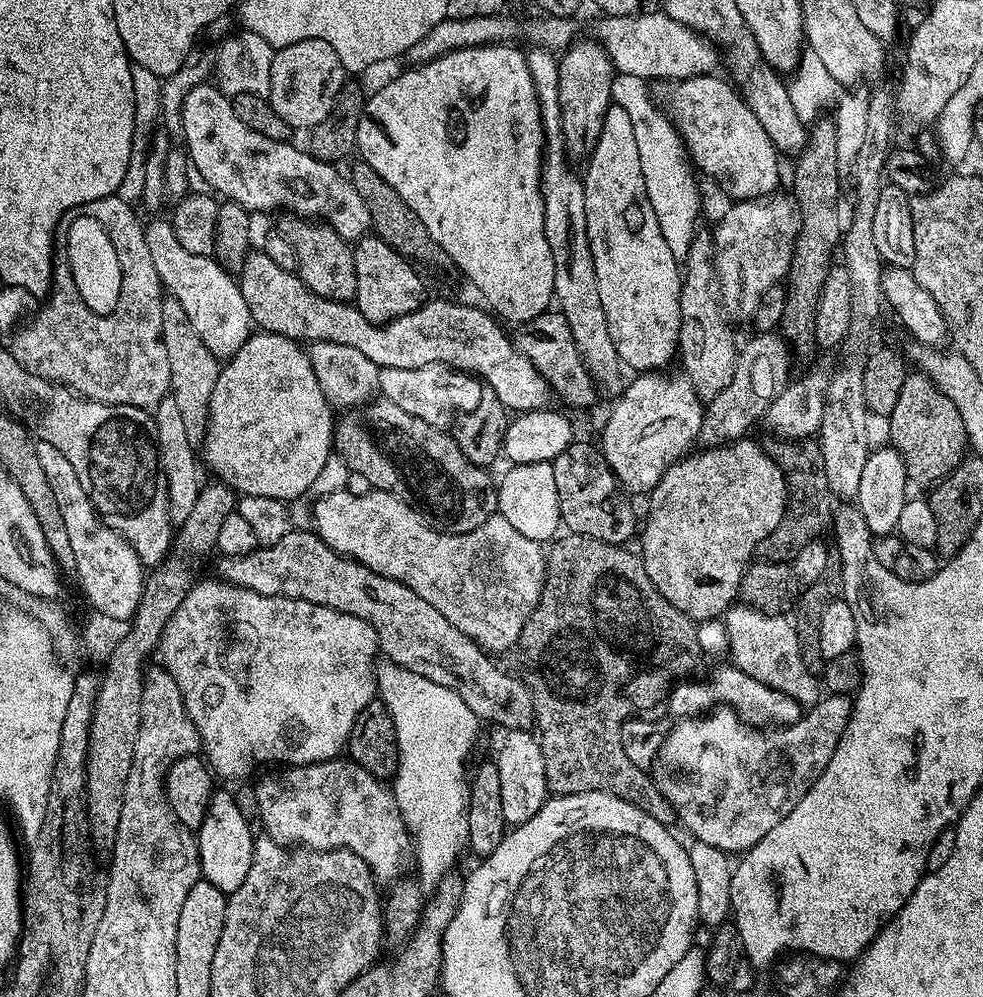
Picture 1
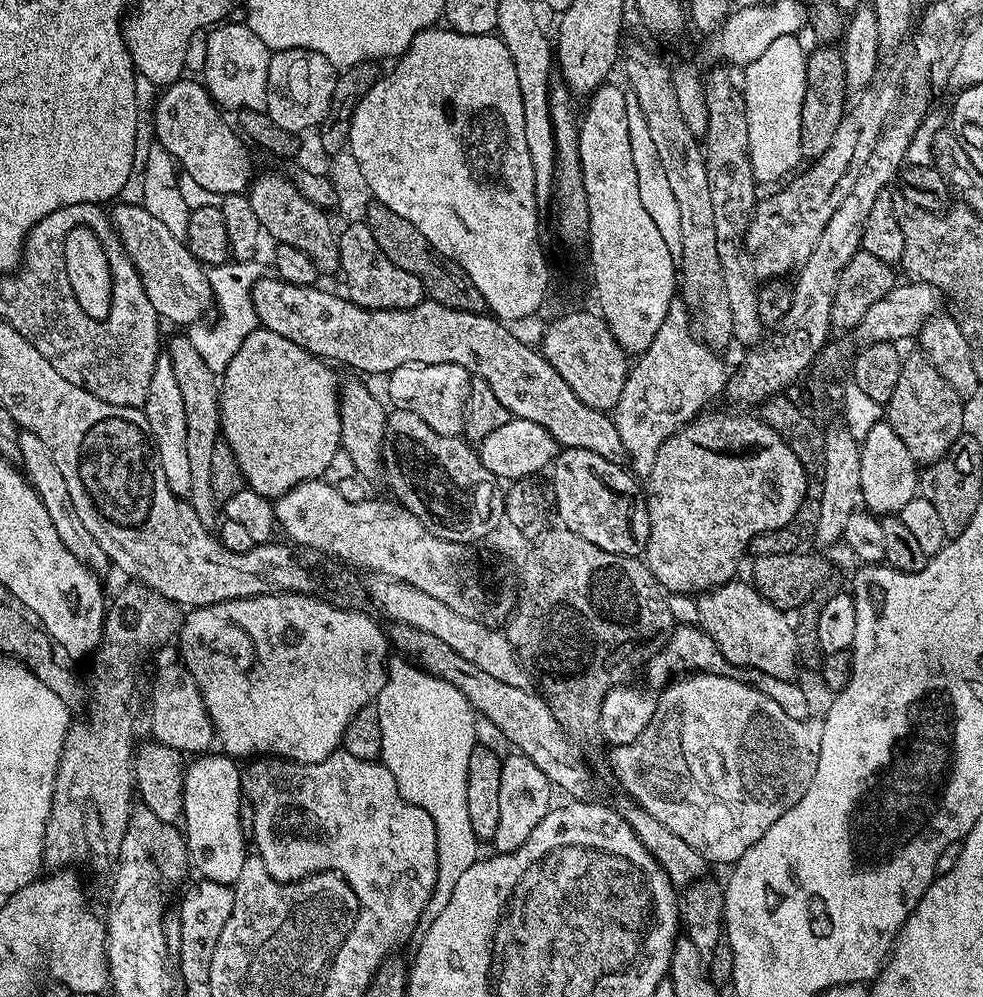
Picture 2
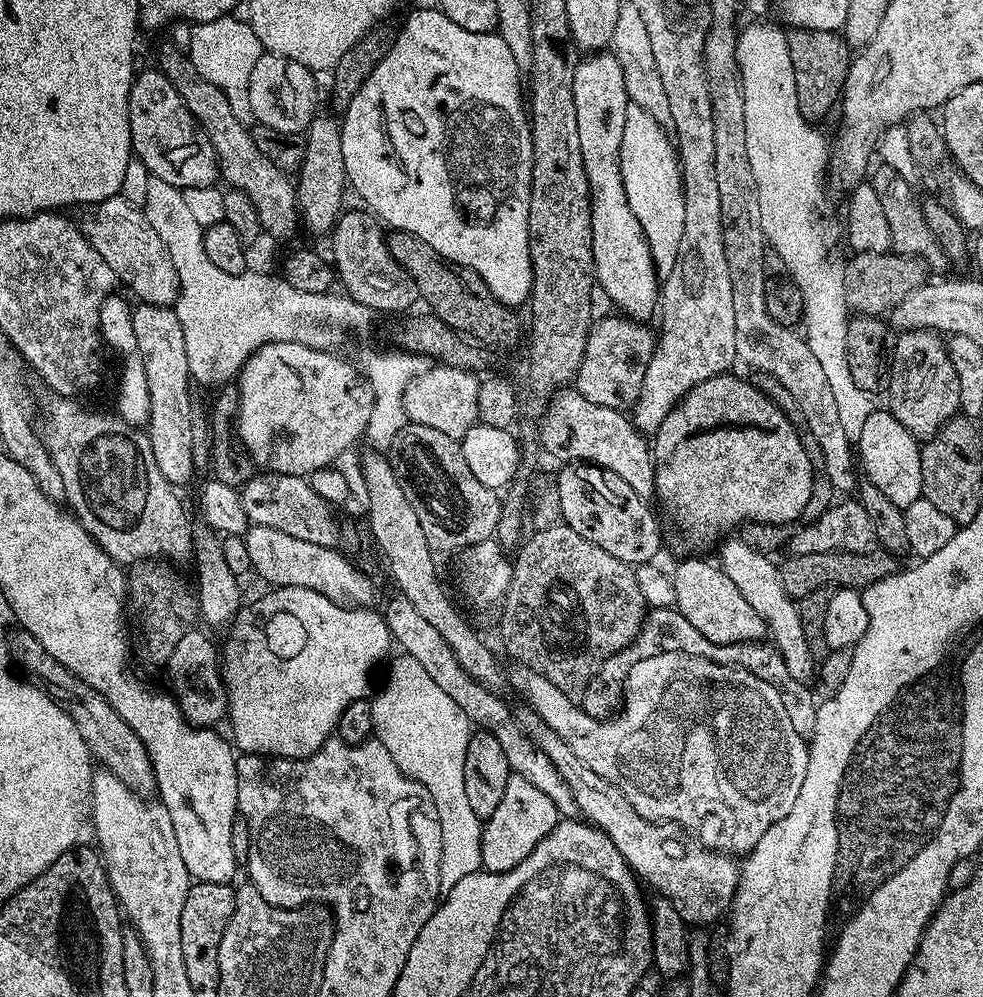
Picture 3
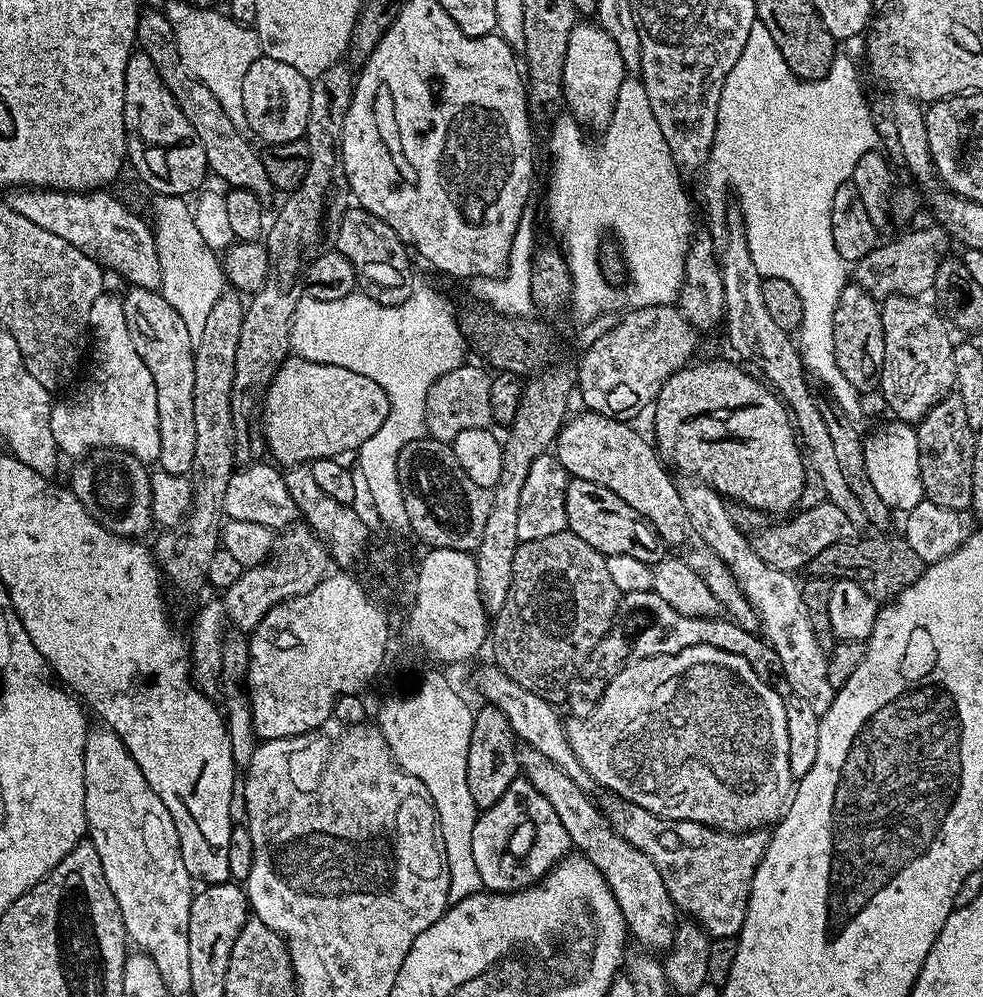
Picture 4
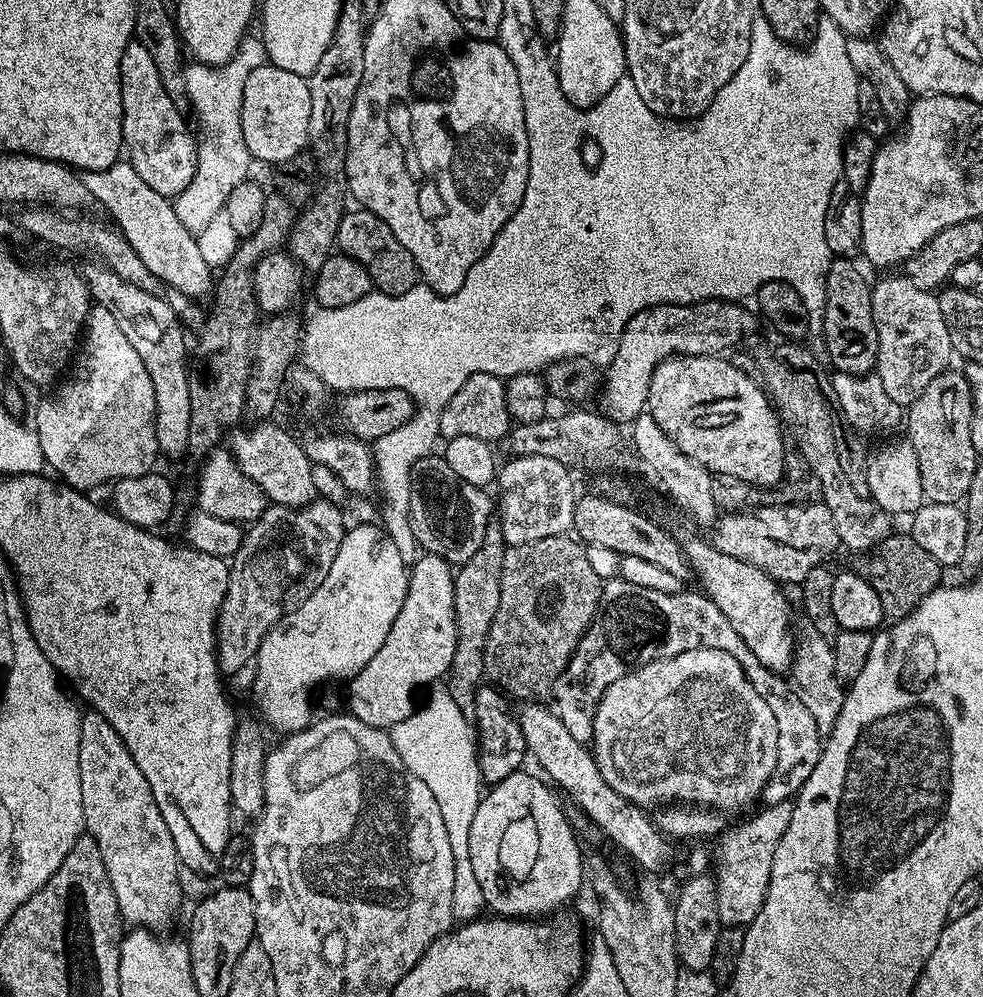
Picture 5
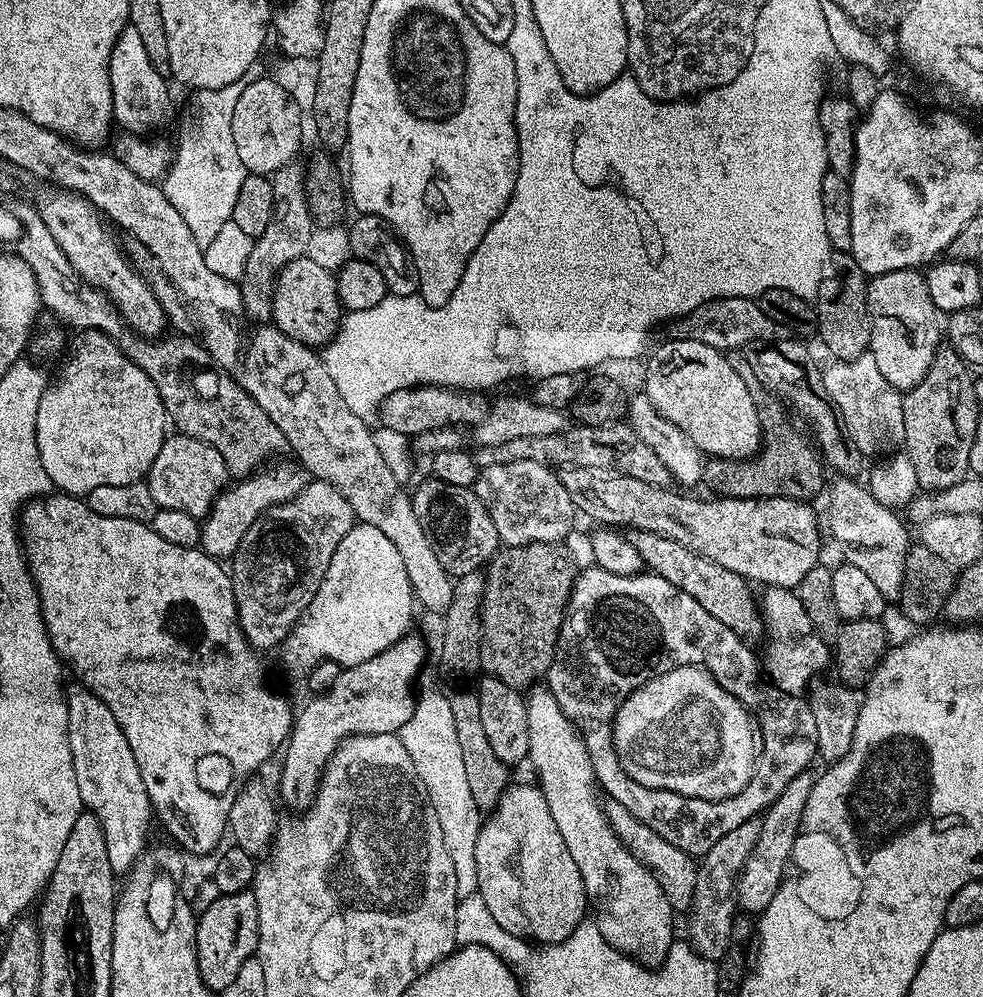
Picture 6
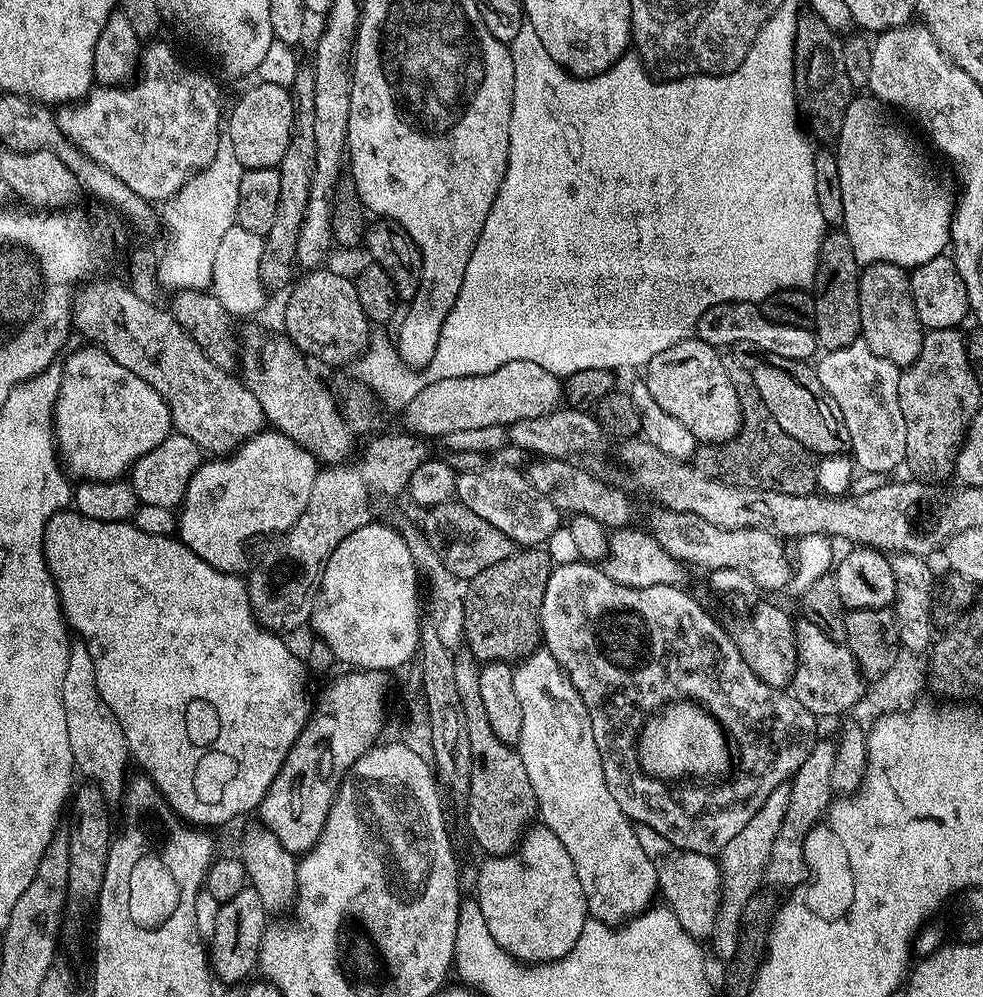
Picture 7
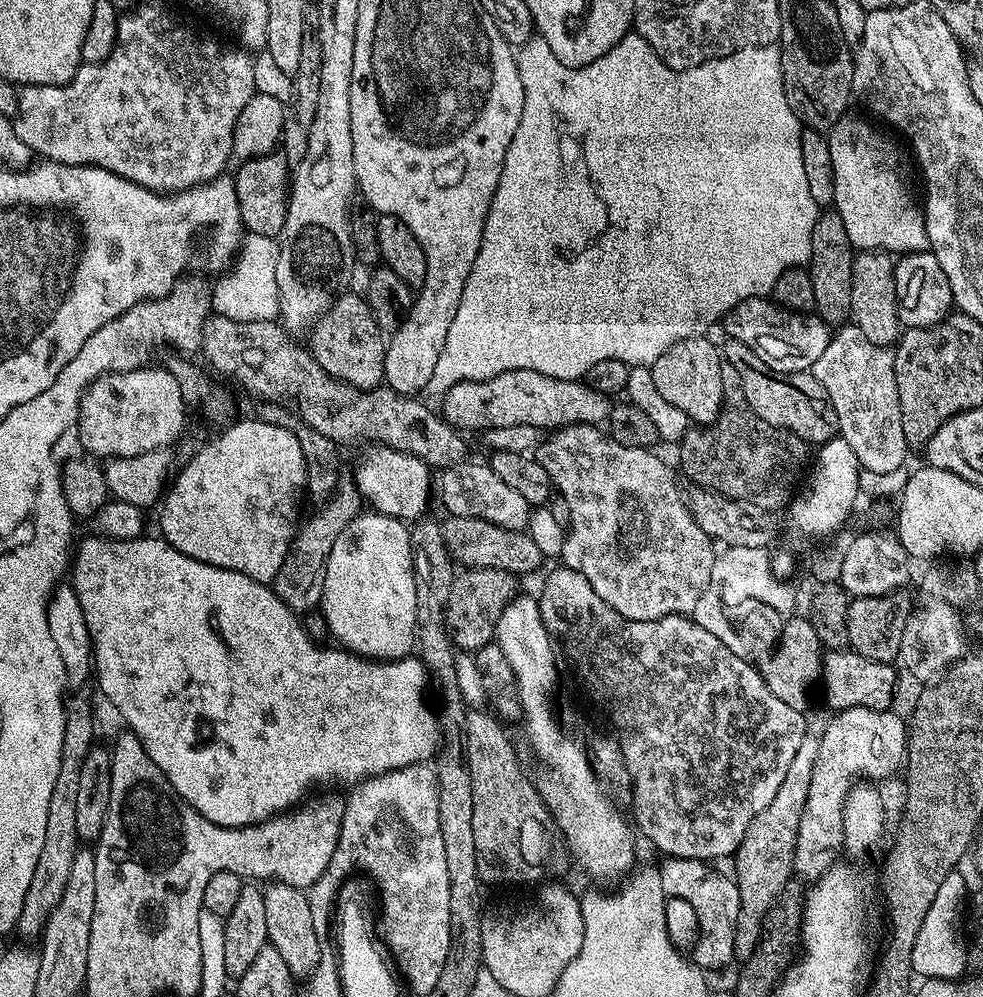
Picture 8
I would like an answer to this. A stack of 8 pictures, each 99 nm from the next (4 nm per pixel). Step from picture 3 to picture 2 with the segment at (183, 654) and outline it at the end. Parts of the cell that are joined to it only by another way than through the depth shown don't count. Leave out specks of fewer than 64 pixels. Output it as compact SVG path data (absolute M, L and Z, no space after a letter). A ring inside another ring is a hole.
M169 642L159 649L154 656L154 664L157 664L156 673L152 676L152 736L157 744L165 744L181 754L204 754L209 751L211 744L217 743L216 728L212 724L210 714L206 710L206 702L194 682L194 678L188 673L183 659L175 643Z

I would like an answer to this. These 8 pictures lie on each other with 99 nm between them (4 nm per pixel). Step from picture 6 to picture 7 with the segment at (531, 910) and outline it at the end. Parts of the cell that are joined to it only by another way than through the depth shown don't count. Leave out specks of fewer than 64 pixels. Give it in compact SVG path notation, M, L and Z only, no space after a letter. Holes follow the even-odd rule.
M532 826L525 832L515 854L494 856L485 861L476 876L474 899L482 910L482 918L494 942L498 942L498 946L502 946L512 959L529 966L560 960L570 954L570 950L574 950L574 942L578 942L578 934L582 934L582 926L590 917L586 894L582 894L582 882L578 882L578 870L574 870L574 862L570 862L566 846L558 842L550 829Z

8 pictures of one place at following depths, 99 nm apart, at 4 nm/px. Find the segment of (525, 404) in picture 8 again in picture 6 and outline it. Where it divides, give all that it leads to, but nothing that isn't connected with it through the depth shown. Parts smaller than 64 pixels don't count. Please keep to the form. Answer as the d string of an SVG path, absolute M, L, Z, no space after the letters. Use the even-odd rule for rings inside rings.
M421 386L418 388L403 388L402 390L394 390L394 394L390 394L384 399L383 404L378 409L379 419L384 419L384 424L389 428L389 433L397 436L407 436L415 438L424 432L432 432L436 428L450 428L453 426L469 426L475 425L487 409L483 396L476 390L457 390L454 388L433 388L431 386Z

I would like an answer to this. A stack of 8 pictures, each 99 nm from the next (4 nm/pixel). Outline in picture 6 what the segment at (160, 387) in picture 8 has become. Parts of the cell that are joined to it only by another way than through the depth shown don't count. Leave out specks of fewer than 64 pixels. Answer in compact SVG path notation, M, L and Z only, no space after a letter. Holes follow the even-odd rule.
M82 328L71 337L66 348L68 361L64 364L64 369L60 372L57 380L53 379L49 383L48 389L42 394L42 402L38 404L38 422L36 423L36 441L38 442L38 454L42 458L42 467L46 469L46 474L50 478L53 489L70 496L87 497L90 490L95 490L98 486L126 486L127 484L139 484L145 479L154 466L154 458L158 458L158 450L162 450L166 439L164 424L166 425L166 413L164 403L160 397L160 390L154 386L154 382L130 358L126 358L124 351L116 345L115 340L111 340L108 335L99 328Z

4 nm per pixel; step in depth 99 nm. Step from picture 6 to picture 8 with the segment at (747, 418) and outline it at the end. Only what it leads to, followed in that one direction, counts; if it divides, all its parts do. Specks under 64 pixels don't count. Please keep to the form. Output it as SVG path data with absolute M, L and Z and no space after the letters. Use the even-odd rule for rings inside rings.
M695 336L670 346L670 350L666 350L666 354L662 354L662 358L655 360L650 367L662 398L666 398L666 402L671 402L673 406L678 406L678 410L682 410L682 414L686 414L693 425L703 426L715 424L721 419L724 376L720 373L720 364L722 368L721 349L715 348L708 338Z

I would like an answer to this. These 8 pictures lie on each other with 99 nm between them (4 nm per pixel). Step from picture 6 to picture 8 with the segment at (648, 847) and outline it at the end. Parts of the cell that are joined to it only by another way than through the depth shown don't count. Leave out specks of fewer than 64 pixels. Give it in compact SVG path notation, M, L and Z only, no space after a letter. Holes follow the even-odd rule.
M667 857L663 862L659 869L665 897L685 900L696 913L700 941L697 942L696 949L690 952L692 963L705 970L724 968L728 963L733 963L734 930L737 926L738 910L741 908L735 879L703 860Z

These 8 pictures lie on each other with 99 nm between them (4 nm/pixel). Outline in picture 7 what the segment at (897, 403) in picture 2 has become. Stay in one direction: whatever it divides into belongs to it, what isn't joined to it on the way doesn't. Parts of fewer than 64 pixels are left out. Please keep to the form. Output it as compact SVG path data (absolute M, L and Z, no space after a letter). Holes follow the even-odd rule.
M878 262L863 265L858 282L858 306L860 307L862 338L868 343L870 350L874 350L874 354L886 358L890 363L897 366L907 366L914 362L914 358L918 358L918 350L922 350L926 331L912 305L908 278L909 273L905 269L899 268L897 264Z

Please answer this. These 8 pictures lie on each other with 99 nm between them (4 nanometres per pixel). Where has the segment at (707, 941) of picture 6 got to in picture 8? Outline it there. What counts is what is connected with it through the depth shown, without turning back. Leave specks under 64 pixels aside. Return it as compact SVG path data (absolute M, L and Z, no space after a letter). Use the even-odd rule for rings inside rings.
M812 722L807 725L802 744L782 778L782 786L778 786L778 794L774 794L770 806L766 806L762 814L752 819L735 850L734 879L738 886L738 897L741 898L741 908L738 910L737 926L734 930L734 957L737 961L746 961L750 954L754 954L760 941L760 933L764 930L764 919L772 909L772 903L778 898L778 894L782 894L782 886L786 886L786 882L793 879L792 863L798 838L798 822L802 806L806 806L810 774L814 774L814 758L818 758L818 746L823 734L823 723Z

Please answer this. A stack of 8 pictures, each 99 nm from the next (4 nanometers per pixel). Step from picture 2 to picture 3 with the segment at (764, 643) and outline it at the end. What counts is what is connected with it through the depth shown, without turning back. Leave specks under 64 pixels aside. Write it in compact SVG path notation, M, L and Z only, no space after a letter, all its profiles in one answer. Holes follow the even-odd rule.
M684 560L676 569L670 572L674 588L675 609L681 612L705 638L715 644L737 644L754 640L763 641L766 636L764 619L742 598L742 593L734 582L730 582L723 568L708 560Z

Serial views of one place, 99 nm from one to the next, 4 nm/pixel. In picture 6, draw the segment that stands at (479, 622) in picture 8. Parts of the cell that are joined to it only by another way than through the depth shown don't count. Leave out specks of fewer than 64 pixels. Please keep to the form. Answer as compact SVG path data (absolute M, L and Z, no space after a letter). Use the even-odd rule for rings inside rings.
M559 543L557 544L530 544L501 547L500 551L488 561L484 577L484 597L480 607L480 666L489 676L497 676L506 686L528 690L537 682L543 681L548 674L548 668L556 653L556 643L560 637L560 627L566 615L568 599L572 596L572 587L576 584L578 569L572 564L571 558Z

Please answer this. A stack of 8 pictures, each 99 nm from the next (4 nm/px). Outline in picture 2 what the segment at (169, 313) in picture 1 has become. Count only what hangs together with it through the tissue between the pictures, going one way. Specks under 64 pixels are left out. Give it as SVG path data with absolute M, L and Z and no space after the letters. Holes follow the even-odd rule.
M180 334L172 341L167 341L166 354L174 365L174 375L182 393L182 403L186 409L186 451L190 465L190 494L186 497L192 505L194 514L202 522L202 526L212 530L217 527L216 512L218 516L218 501L214 494L214 485L210 483L212 476L212 455L214 446L220 439L220 389L217 373L202 362L202 354L194 350L194 346L188 341L187 335Z

